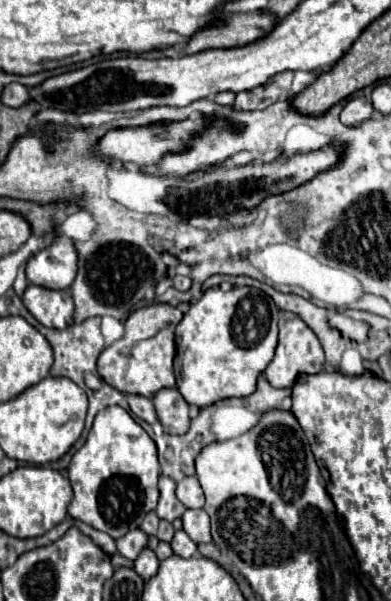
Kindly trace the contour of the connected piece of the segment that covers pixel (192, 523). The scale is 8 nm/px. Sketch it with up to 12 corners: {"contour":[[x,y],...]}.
{"contour":[[185,510],[183,530],[197,544],[211,542],[205,510]]}

